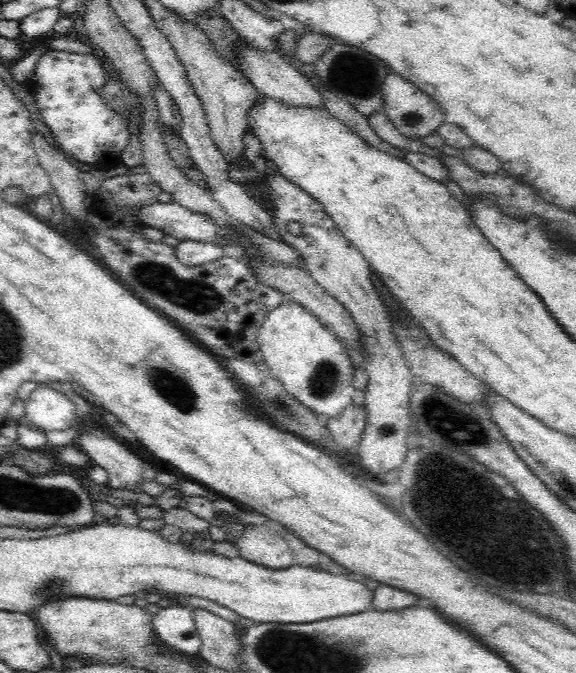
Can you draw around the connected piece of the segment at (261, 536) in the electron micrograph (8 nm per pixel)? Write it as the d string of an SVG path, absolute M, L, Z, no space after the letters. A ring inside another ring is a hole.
M268 524L245 526L243 533L233 541L233 544L239 550L240 557L268 568L283 569L295 564L295 558L288 543L276 533L276 530L268 527Z

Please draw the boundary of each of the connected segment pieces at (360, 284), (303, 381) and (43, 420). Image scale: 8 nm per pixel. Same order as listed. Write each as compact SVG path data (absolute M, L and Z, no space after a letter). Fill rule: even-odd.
M280 173L274 176L267 174L266 180L266 198L272 203L272 213L274 215L275 230L281 235L284 242L290 244L297 250L297 253L303 259L304 268L312 275L312 278L328 294L336 298L340 304L346 308L359 328L361 343L363 344L363 355L365 356L365 369L368 375L368 384L365 390L365 402L362 404L367 412L366 426L360 440L358 455L359 464L366 468L367 473L376 477L379 474L386 474L394 468L400 468L407 455L406 438L408 431L412 429L411 408L409 407L411 394L415 391L416 378L412 374L410 365L406 362L406 357L402 353L402 347L394 335L392 329L392 320L390 320L388 310L380 299L379 292L371 281L371 269L368 261L363 254L342 235L342 231L333 222L328 213L322 209L320 203L312 198L306 191L289 182L282 177ZM289 222L298 222L302 227L302 234L294 236L287 225Z
M296 301L269 312L258 330L260 350L269 376L279 380L286 392L323 419L342 414L352 405L354 365L341 340Z
M45 383L38 386L24 399L24 421L34 427L49 430L66 430L79 425L81 417L76 415L76 406L64 392L48 387Z

